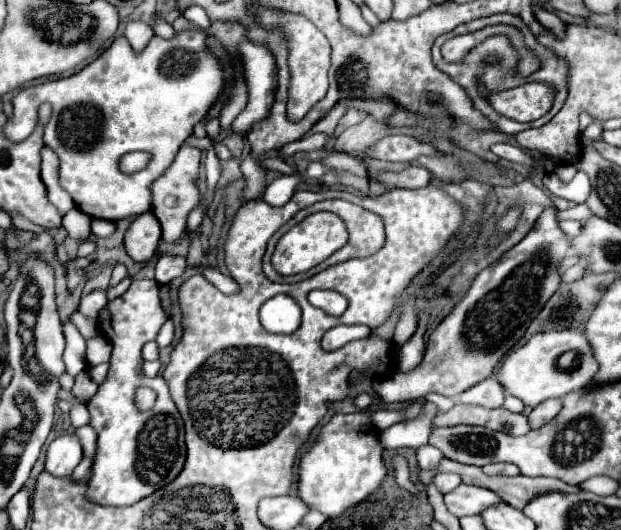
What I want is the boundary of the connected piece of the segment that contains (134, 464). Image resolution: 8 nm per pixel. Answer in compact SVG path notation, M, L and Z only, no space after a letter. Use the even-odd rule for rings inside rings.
M134 280L130 284L130 288L120 298L110 300L106 304L106 308L100 312L98 328L100 328L100 334L112 344L112 362L110 362L110 370L108 370L106 380L98 386L96 396L88 402L90 426L98 434L96 454L94 454L94 462L92 462L92 468L90 468L88 490L86 490L86 498L92 504L96 503L103 506L130 506L135 504L138 500L156 492L158 488L166 486L168 482L172 482L184 466L186 446L184 446L184 422L180 418L180 412L178 412L178 408L176 408L176 404L174 404L174 400L168 392L164 378L148 378L142 372L142 362L144 362L142 360L142 346L156 338L160 326L166 320L168 320L168 316L162 308L160 286L154 280ZM138 386L150 386L158 394L154 408L148 410L148 412L138 412L134 408L134 390Z

